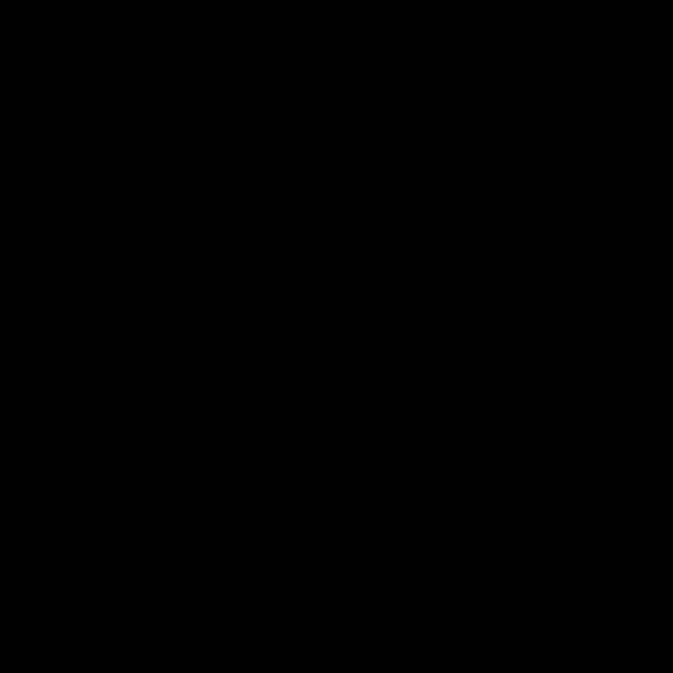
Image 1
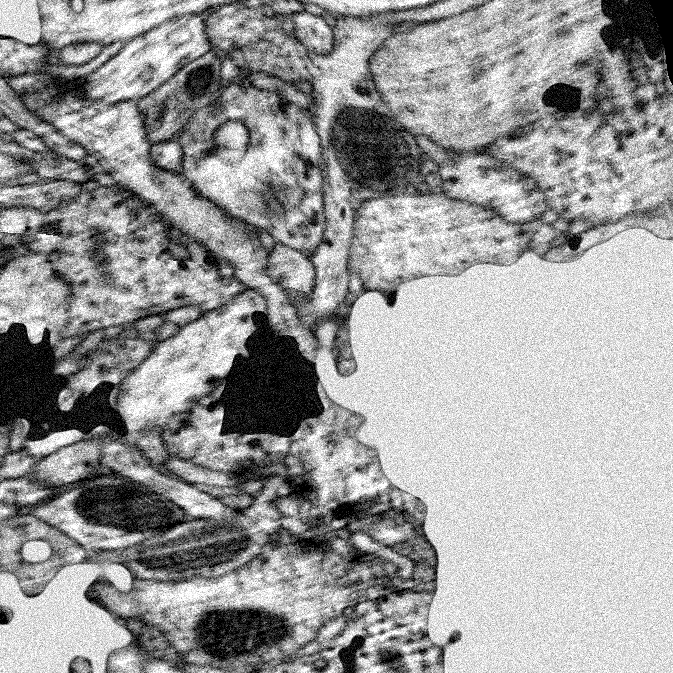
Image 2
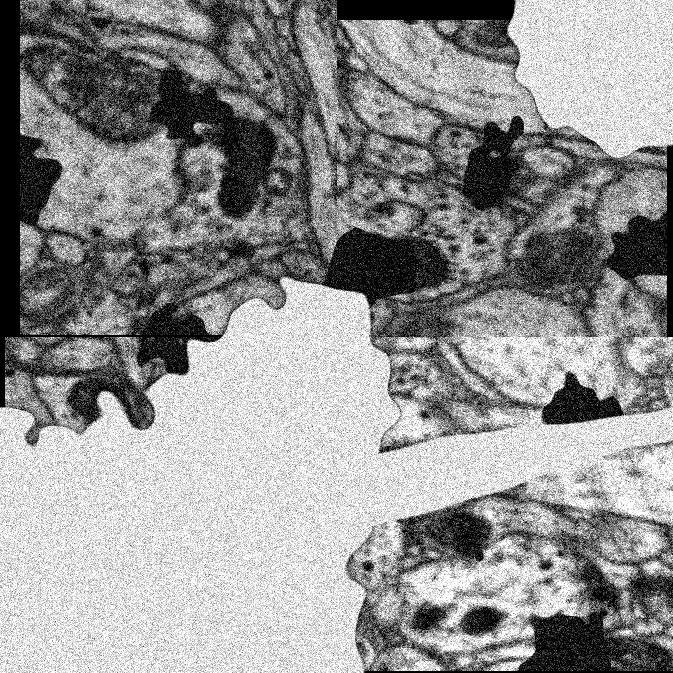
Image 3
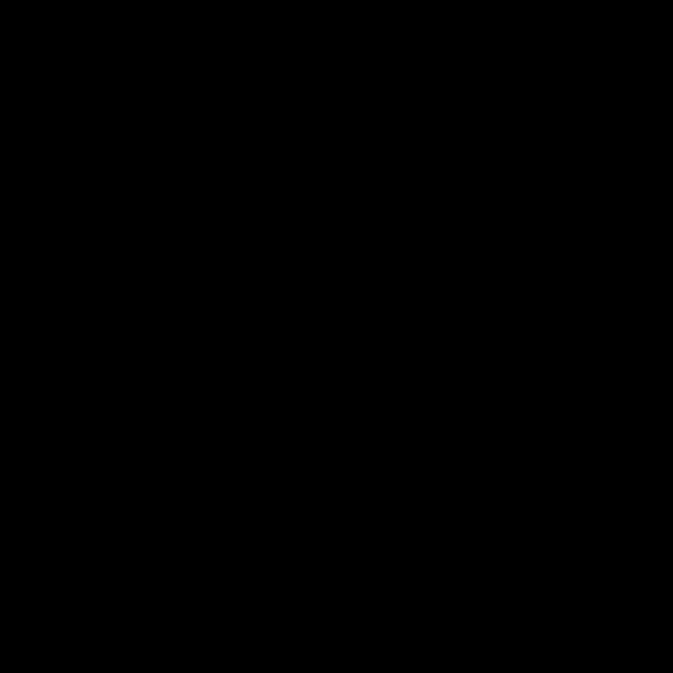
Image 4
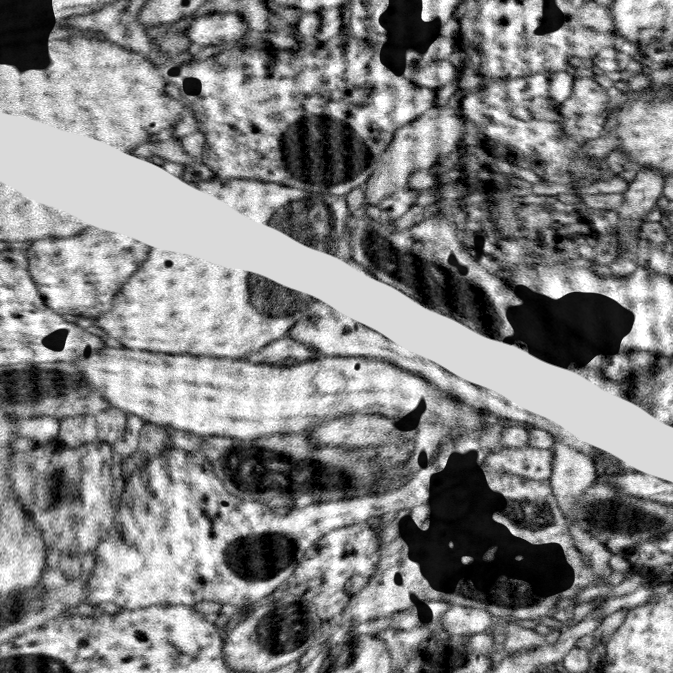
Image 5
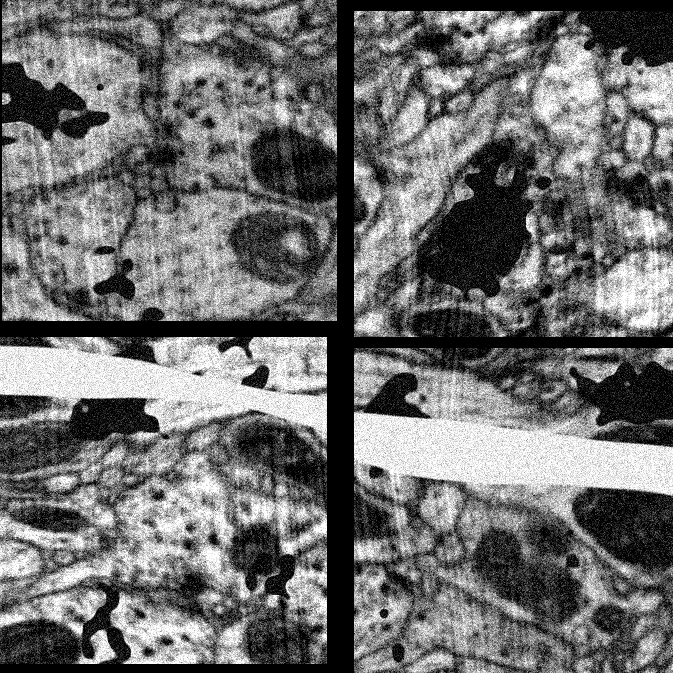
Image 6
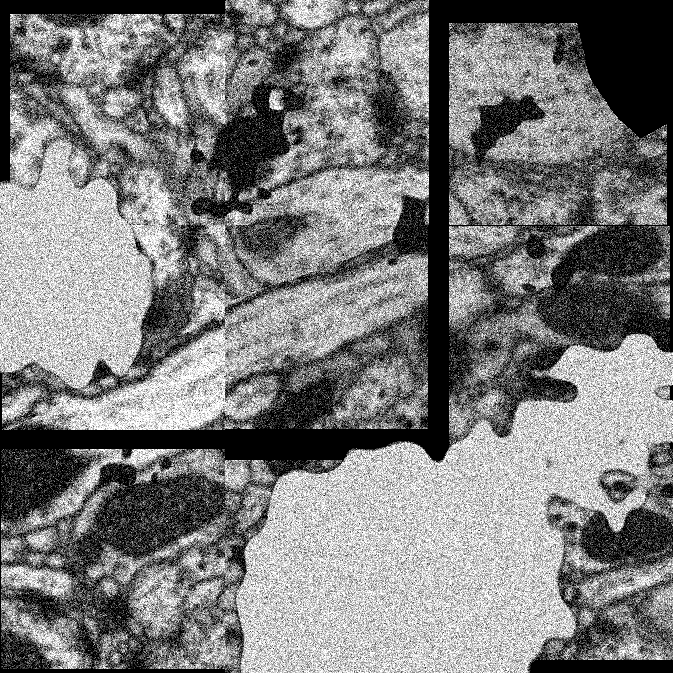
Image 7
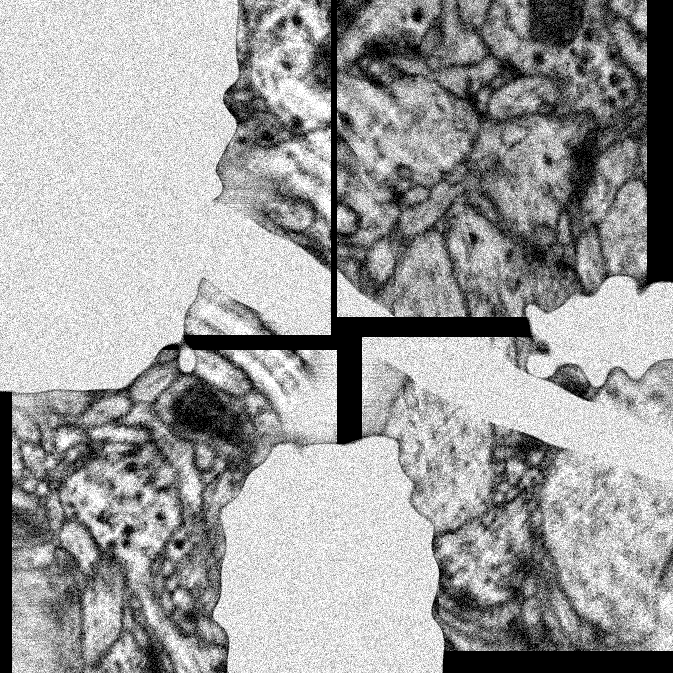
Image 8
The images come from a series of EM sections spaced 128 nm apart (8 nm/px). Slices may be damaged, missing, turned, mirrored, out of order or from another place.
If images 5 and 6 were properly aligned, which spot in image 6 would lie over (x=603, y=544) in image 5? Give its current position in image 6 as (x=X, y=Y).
(x=629, y=570)

